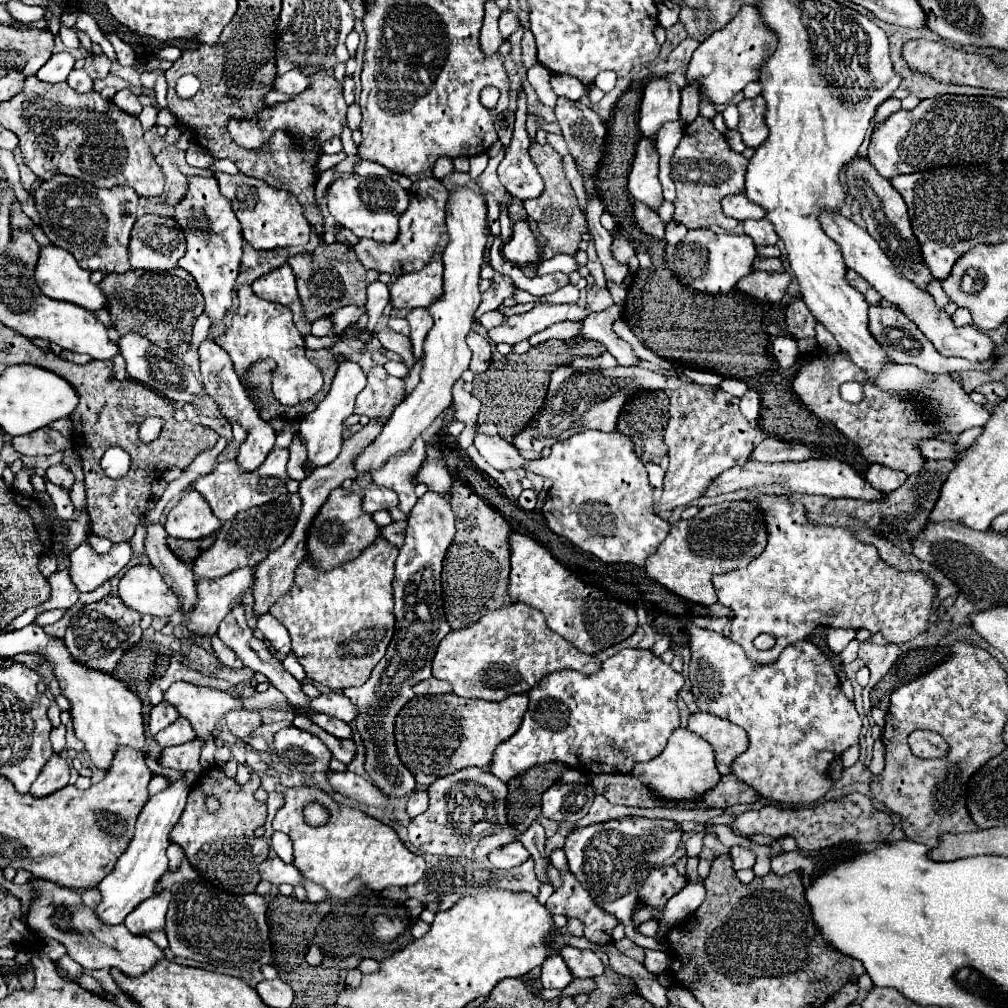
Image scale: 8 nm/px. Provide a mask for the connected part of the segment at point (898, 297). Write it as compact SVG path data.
M824 210L824 212L820 212L820 218L824 218L822 220L824 232L840 246L842 256L846 260L846 266L850 270L854 270L856 274L860 274L864 280L868 280L872 284L872 288L876 292L880 292L880 296L884 300L888 300L902 314L906 314L922 330L922 334L934 344L934 348L942 356L958 356L958 358L966 358L970 362L986 362L994 356L996 344L984 332L980 332L974 326L956 326L944 310L936 308L934 298L928 292L916 288L906 276L900 276L900 270L896 270L892 260L880 250L880 246L866 232L866 228L860 228L858 224L854 224L850 218L842 216L840 212Z

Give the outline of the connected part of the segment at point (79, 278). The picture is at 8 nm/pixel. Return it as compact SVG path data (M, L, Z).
M48 246L40 250L40 258L36 264L36 284L48 298L70 302L90 312L98 312L108 304L106 296L100 294L100 288L90 282L90 272L82 270L74 260L74 256L70 252L64 252L60 246Z

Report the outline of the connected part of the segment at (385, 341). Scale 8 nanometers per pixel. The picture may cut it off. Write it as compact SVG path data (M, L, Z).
M384 326L384 328L380 328L380 330L376 332L376 338L380 340L380 344L382 344L386 350L396 352L408 368L414 366L416 360L414 360L414 356L412 356L412 344L410 344L410 340L408 340L406 336L402 336L402 334L394 332L392 328Z

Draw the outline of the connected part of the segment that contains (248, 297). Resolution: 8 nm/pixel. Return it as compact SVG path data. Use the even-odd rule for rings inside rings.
M248 284L238 286L238 308L232 322L226 326L226 332L214 340L228 352L238 376L242 376L256 360L274 358L278 352L292 352L296 344L304 344L304 338L292 322L292 312L286 306L258 298Z

